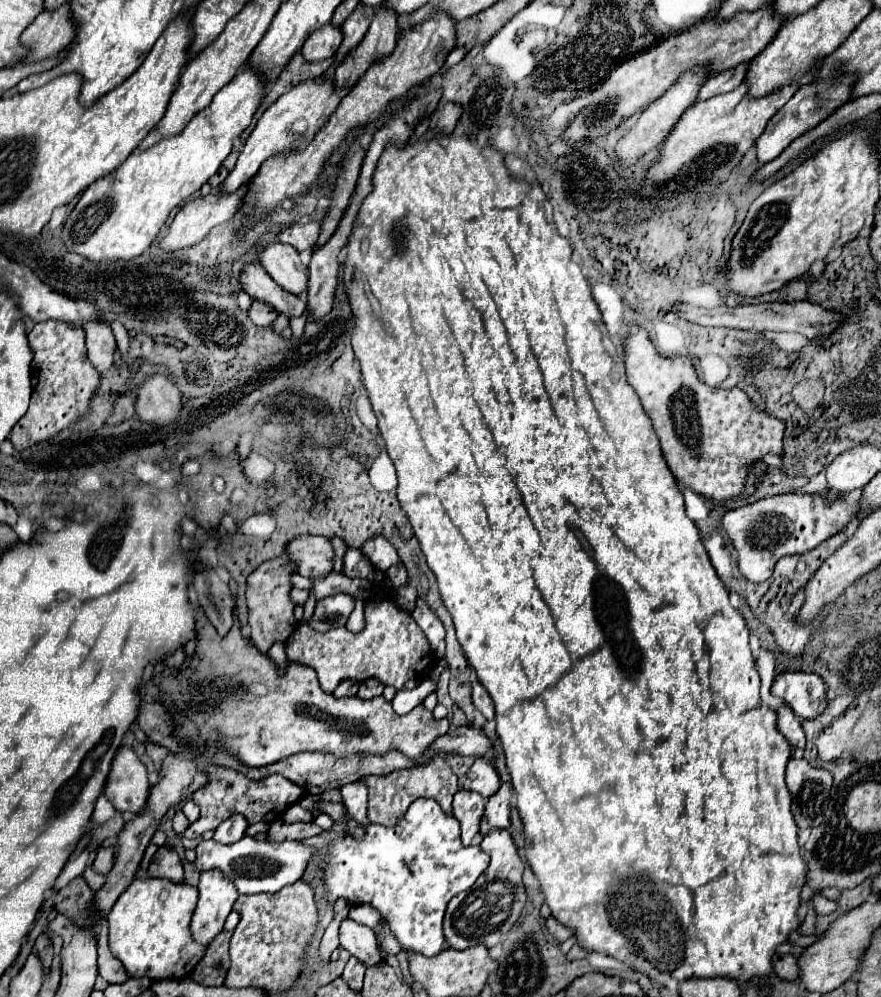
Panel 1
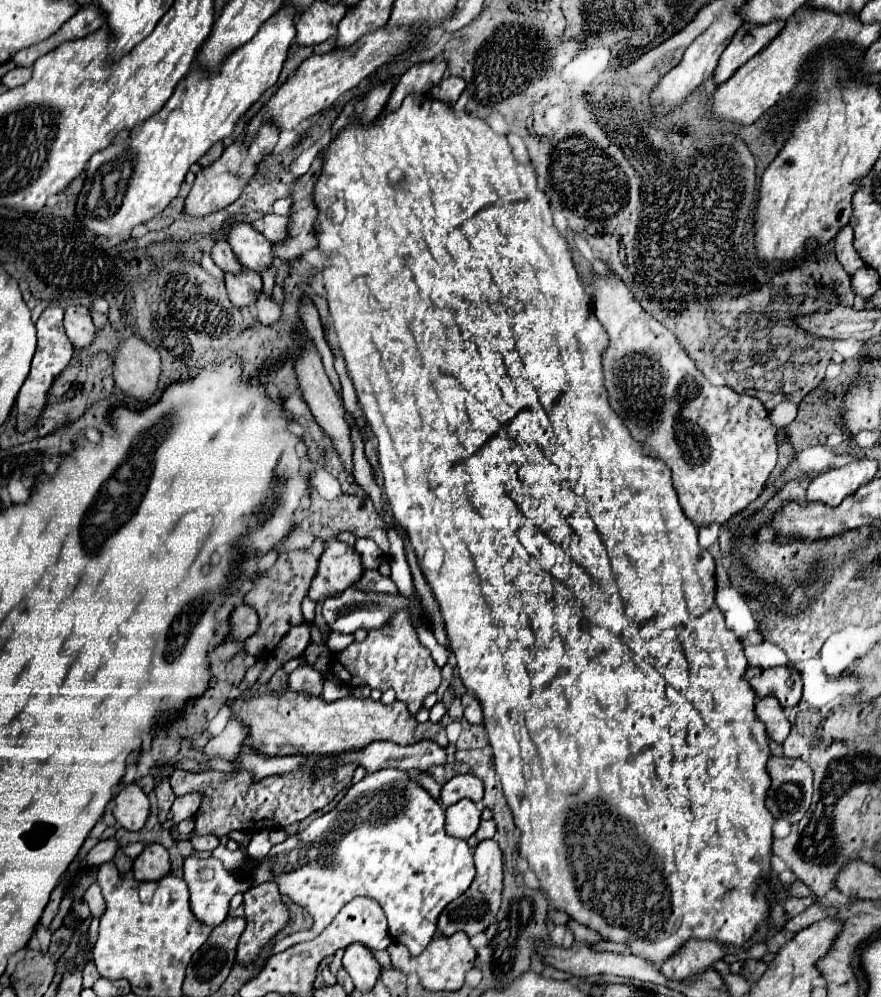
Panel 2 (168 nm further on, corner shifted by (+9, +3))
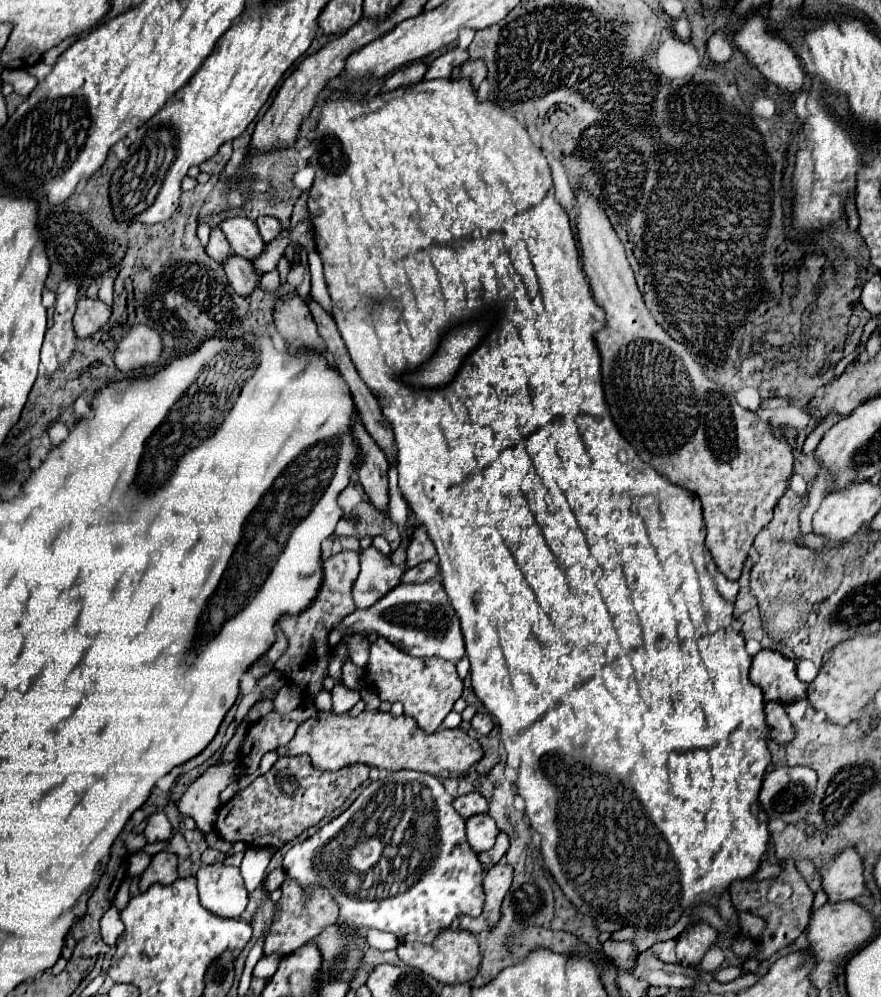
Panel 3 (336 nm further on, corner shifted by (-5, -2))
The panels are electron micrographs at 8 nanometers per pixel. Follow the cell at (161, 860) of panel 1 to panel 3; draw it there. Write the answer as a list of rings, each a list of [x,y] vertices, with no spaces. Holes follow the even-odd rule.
[[[159,851],[157,855],[153,855],[151,865],[143,871],[139,889],[147,891],[147,887],[151,887],[153,883],[171,885],[177,877],[179,877],[177,875],[177,855],[173,855],[169,851]]]

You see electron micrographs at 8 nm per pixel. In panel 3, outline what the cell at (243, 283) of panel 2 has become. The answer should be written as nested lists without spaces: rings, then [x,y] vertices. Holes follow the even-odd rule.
[[[231,255],[231,259],[227,259],[227,263],[223,267],[229,277],[231,287],[241,297],[249,297],[257,289],[261,275],[255,273],[255,267],[251,263],[247,263],[247,259],[239,259],[237,255]]]

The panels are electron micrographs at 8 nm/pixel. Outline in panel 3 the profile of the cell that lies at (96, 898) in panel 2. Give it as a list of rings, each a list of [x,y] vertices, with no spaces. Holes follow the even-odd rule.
[[[111,907],[103,915],[103,919],[101,919],[101,935],[103,935],[103,941],[107,945],[113,945],[117,941],[117,937],[119,937],[121,931],[123,931],[123,923],[119,919],[119,911],[117,911],[117,907]]]

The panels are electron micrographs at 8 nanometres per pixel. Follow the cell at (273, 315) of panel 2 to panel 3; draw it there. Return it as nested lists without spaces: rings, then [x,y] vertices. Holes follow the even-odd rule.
[[[279,271],[265,273],[261,277],[261,289],[263,291],[269,291],[269,293],[277,293],[279,291]]]

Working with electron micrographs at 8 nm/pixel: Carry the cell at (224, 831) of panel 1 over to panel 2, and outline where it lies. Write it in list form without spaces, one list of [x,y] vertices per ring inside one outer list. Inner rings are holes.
[[[191,836],[191,844],[193,850],[215,850],[219,846],[219,838],[217,836]]]

